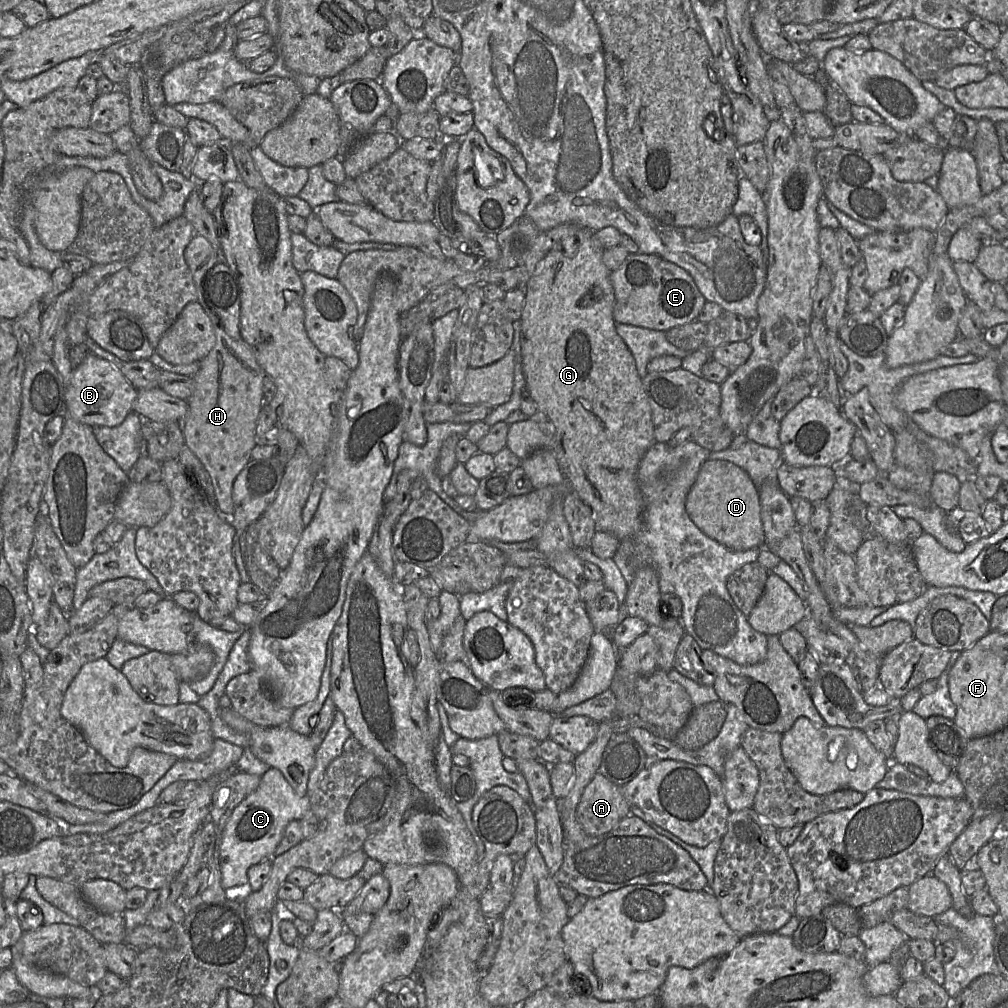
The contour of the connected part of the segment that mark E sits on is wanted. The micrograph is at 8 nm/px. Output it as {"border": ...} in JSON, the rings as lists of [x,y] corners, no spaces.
{"border":[[[630,254],[618,269],[611,271],[610,279],[615,292],[616,323],[665,332],[696,320],[706,302],[686,270],[654,254]]]}

